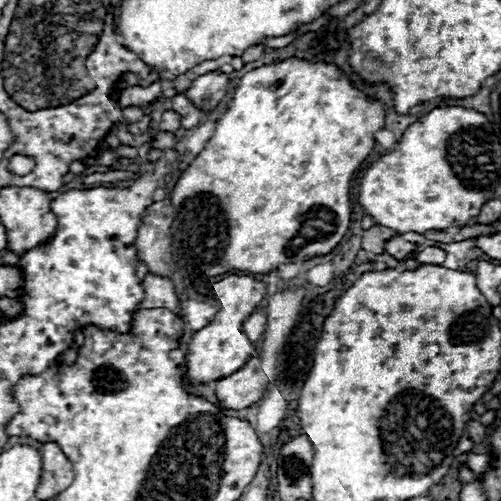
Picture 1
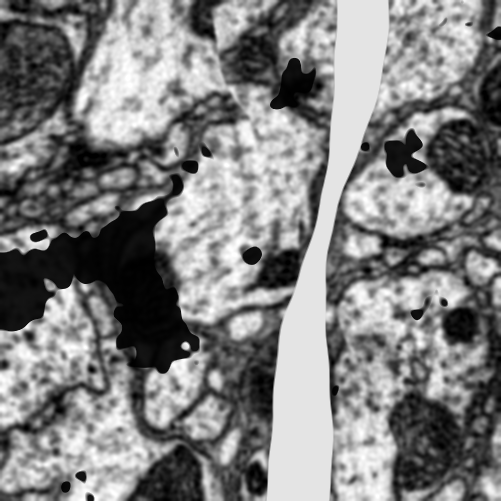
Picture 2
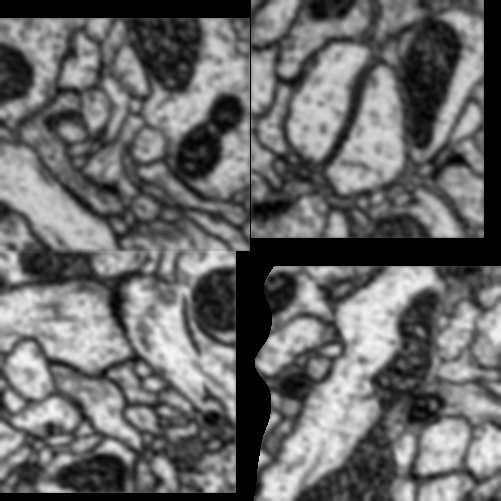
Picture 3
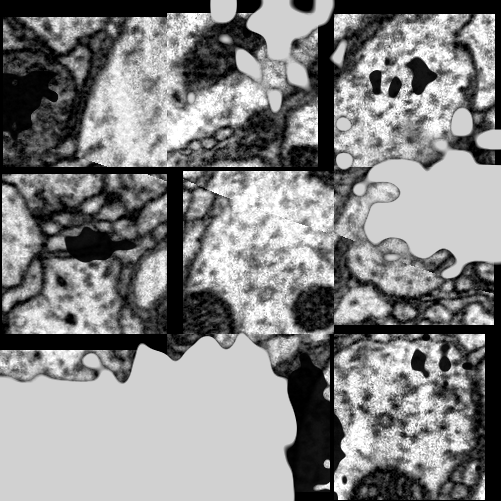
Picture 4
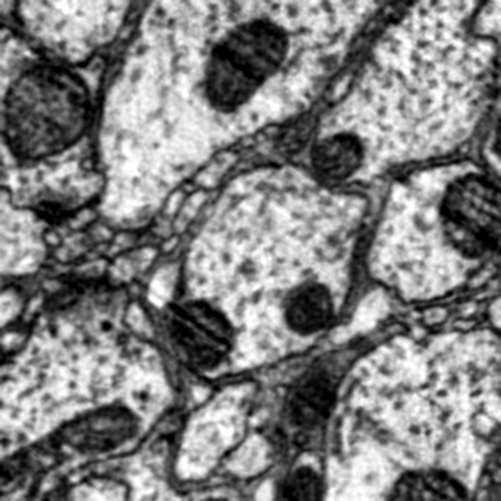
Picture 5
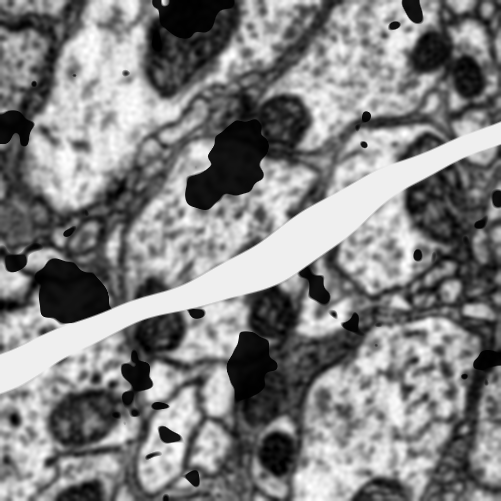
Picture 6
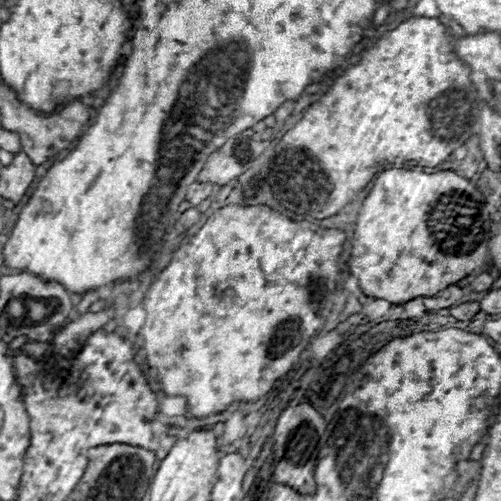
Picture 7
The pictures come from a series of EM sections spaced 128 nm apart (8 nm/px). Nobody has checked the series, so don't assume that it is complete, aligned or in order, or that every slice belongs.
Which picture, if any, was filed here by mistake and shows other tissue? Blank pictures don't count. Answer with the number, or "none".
3

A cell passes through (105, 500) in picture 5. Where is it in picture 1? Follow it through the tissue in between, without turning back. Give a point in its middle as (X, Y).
(57, 473)

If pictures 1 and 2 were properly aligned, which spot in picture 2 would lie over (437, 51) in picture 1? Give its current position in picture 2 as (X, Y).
(418, 51)

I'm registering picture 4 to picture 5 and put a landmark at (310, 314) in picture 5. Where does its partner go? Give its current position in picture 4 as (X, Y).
(310, 323)

